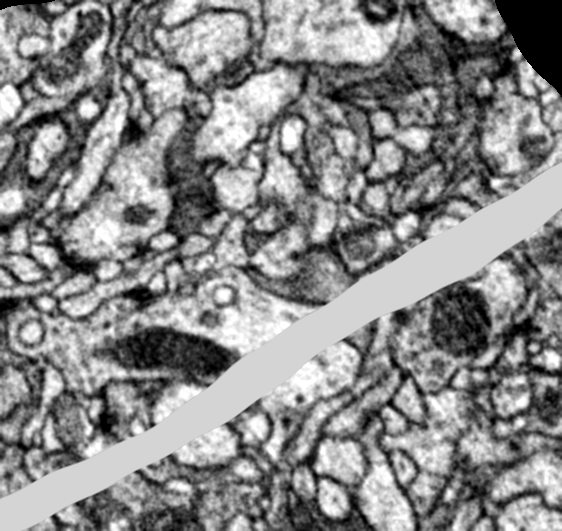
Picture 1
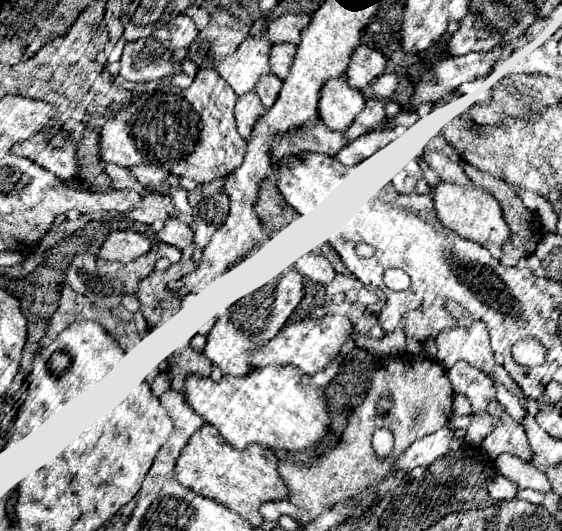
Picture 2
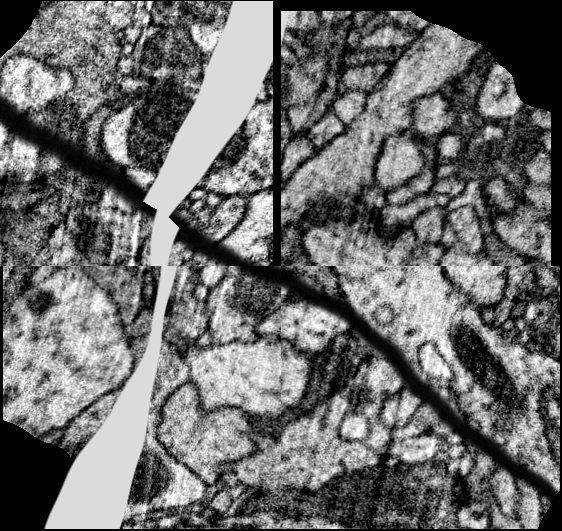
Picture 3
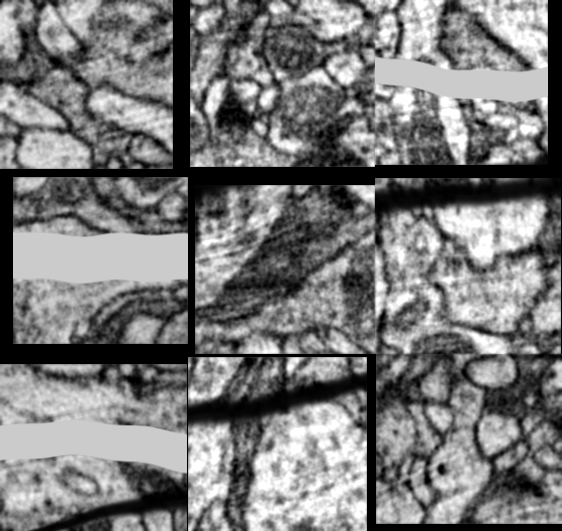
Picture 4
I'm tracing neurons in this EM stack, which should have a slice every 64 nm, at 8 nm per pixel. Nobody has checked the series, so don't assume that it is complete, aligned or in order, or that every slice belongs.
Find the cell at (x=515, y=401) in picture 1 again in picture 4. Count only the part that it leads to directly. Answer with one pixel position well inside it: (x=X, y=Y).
(x=345, y=69)

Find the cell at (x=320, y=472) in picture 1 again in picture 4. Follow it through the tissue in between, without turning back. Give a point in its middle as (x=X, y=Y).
(x=497, y=433)

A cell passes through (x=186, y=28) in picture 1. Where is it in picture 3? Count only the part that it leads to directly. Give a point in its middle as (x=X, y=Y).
(x=183, y=428)

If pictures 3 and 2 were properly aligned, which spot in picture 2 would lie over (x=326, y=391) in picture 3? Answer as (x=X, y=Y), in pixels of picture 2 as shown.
(x=354, y=417)

